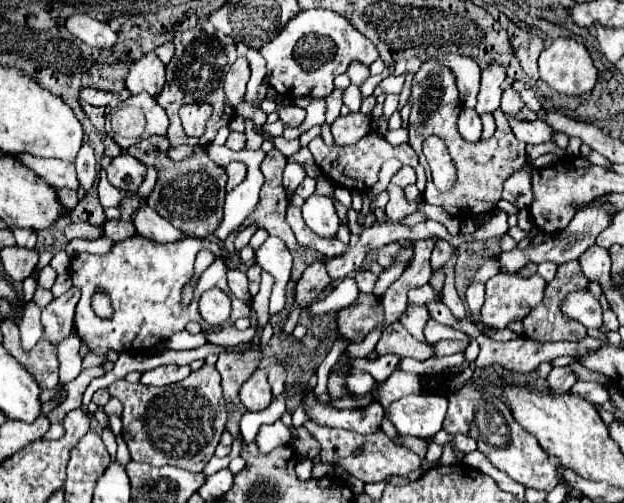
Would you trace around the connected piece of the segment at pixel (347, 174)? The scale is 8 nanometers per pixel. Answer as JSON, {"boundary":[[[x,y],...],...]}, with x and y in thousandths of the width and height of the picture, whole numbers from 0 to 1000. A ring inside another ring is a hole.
{"boundary":[[[590,264],[587,272],[580,272],[574,284],[567,288],[554,288],[554,292],[542,292],[542,288],[522,288],[519,276],[510,268],[497,280],[494,296],[500,300],[506,324],[513,328],[513,336],[532,352],[532,360],[538,368],[551,368],[558,376],[574,376],[574,380],[587,380],[593,376],[603,360],[606,360],[606,344],[609,344],[609,332],[615,320],[622,316],[638,316],[641,324],[647,328],[657,328],[657,332],[667,332],[670,328],[670,312],[667,312],[667,300],[660,292],[654,292],[651,284],[644,288],[625,288],[619,280],[619,272],[612,268],[603,268],[603,264]]]}

